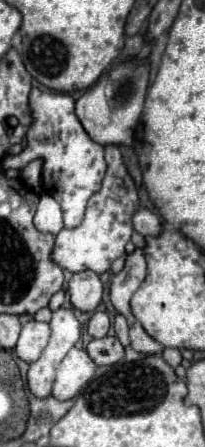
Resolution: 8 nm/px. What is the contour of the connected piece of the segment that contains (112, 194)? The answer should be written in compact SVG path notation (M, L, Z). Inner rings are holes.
M113 145L105 147L105 161L107 175L103 179L103 187L89 199L83 223L73 229L63 229L55 237L55 263L71 273L91 269L101 275L109 271L113 261L125 255L125 245L131 241L133 235L133 215L141 209L135 181L127 171L121 151Z

